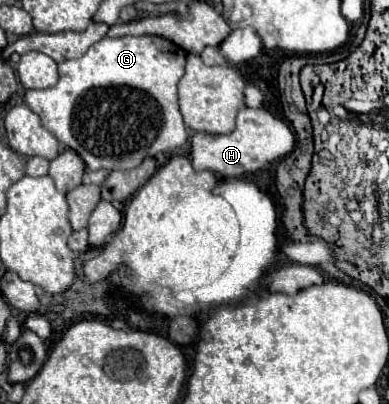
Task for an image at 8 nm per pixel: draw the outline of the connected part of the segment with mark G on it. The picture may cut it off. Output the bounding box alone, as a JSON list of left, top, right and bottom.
[24,36,188,170]

